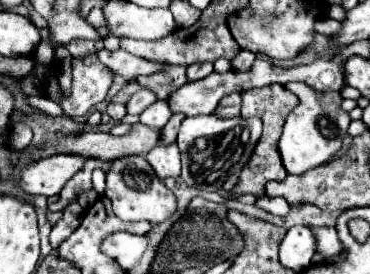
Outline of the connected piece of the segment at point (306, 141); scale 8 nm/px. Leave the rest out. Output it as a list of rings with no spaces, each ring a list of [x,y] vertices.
[[[299,81],[287,83],[285,87],[297,95],[299,105],[289,113],[289,119],[285,119],[283,133],[279,139],[279,153],[281,153],[281,159],[283,159],[287,173],[303,175],[309,169],[327,163],[327,159],[341,149],[341,141],[347,133],[351,119],[341,109],[343,99],[337,91],[321,93],[321,91],[311,89],[305,83],[299,83]]]

